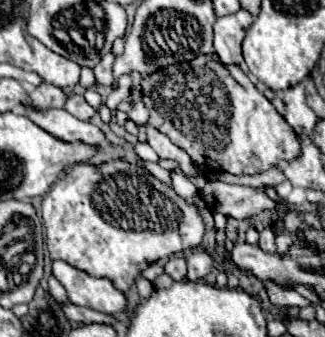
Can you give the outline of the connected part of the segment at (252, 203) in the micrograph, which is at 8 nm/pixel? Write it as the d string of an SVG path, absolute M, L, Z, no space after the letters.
M208 181L204 189L200 191L200 195L208 203L208 207L212 207L214 211L226 217L228 215L256 215L264 209L276 207L276 203L258 189L230 185L222 181Z

